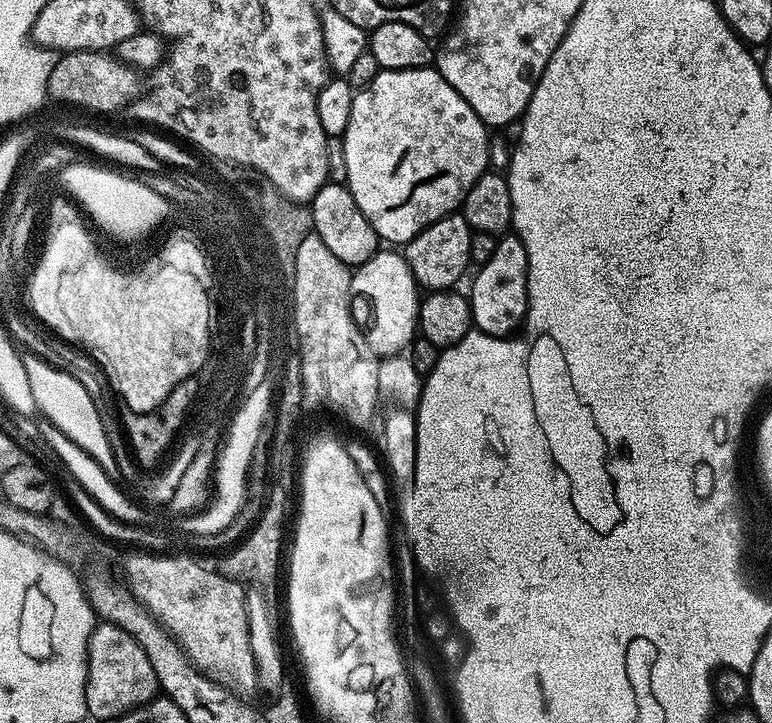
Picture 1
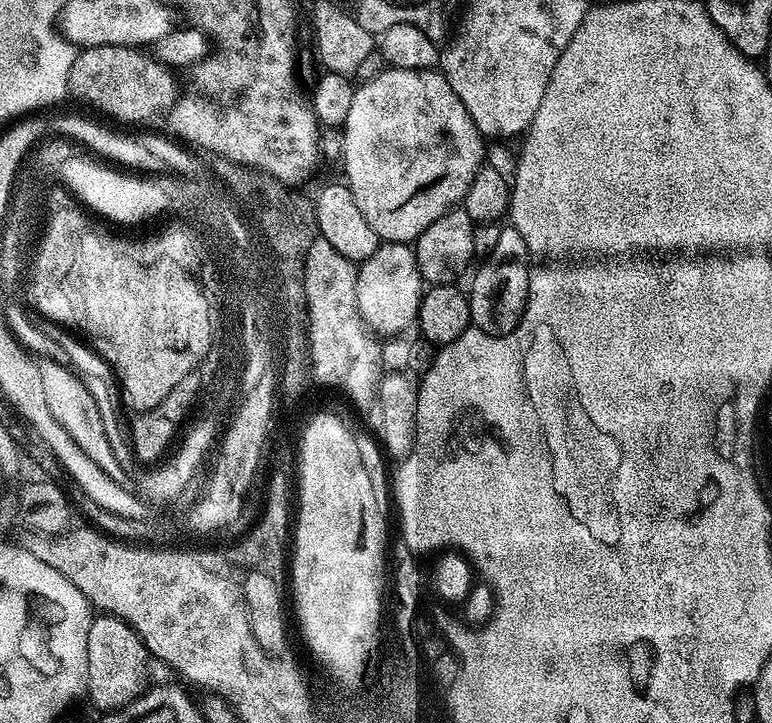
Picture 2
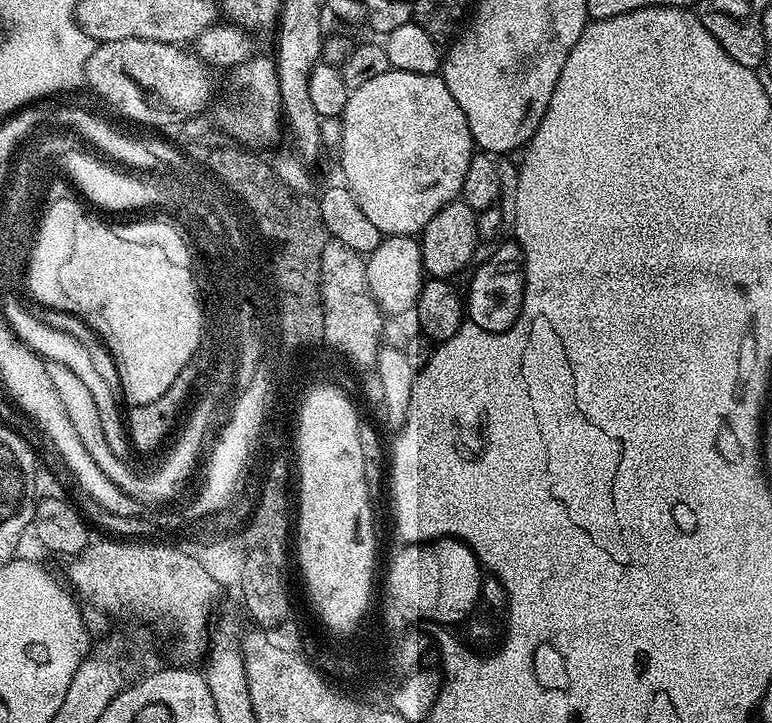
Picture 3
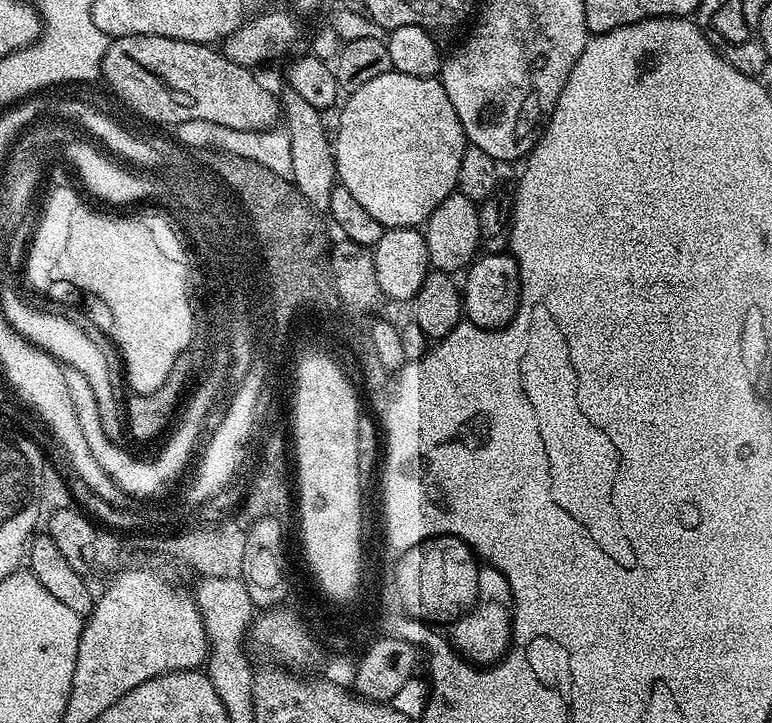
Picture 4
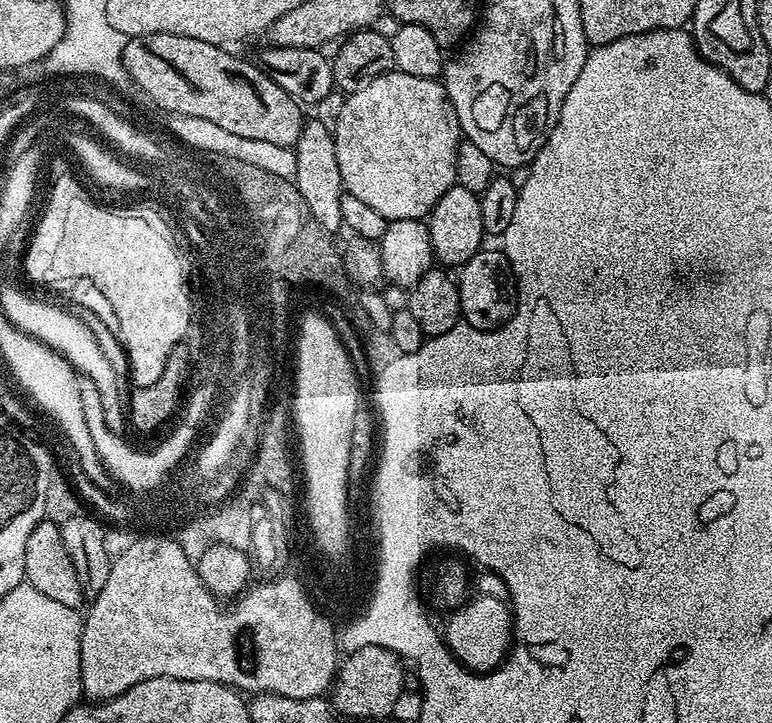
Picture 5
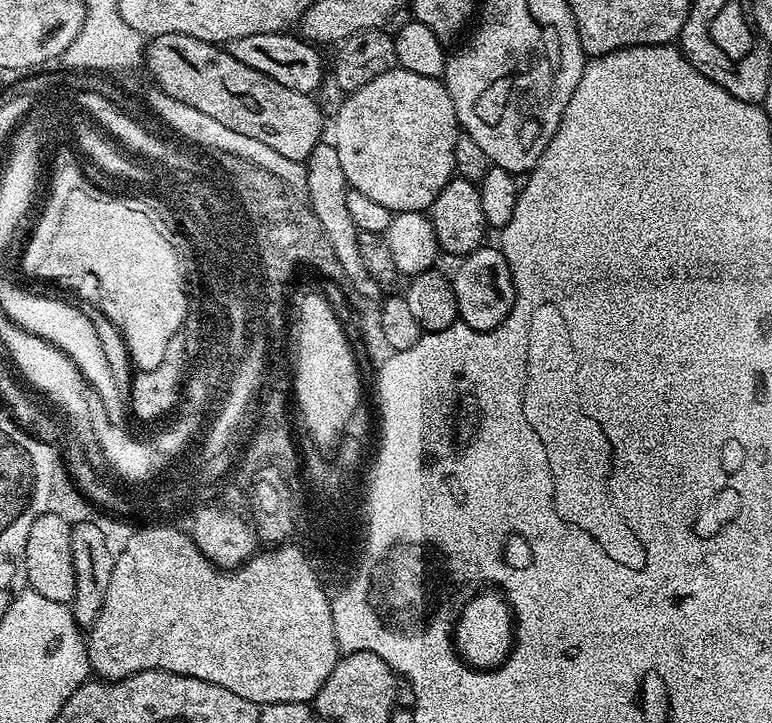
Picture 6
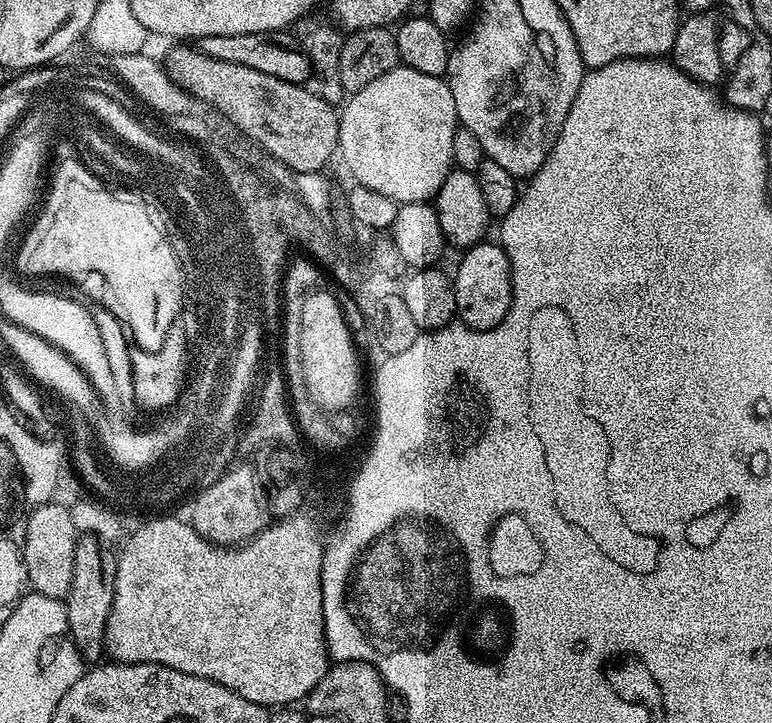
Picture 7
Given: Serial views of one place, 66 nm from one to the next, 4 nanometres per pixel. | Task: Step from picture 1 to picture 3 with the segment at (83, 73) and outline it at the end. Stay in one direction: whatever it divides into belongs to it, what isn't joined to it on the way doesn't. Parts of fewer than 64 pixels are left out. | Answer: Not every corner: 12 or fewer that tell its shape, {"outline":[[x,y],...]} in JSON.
{"outline":[[97,43],[84,71],[136,124],[183,125],[212,100],[195,51]]}

